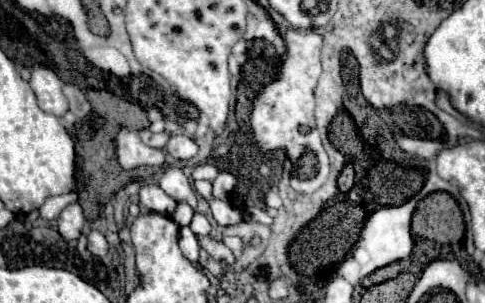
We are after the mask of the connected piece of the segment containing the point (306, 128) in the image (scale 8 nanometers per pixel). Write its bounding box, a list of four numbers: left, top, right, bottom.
[251,27,329,193]

